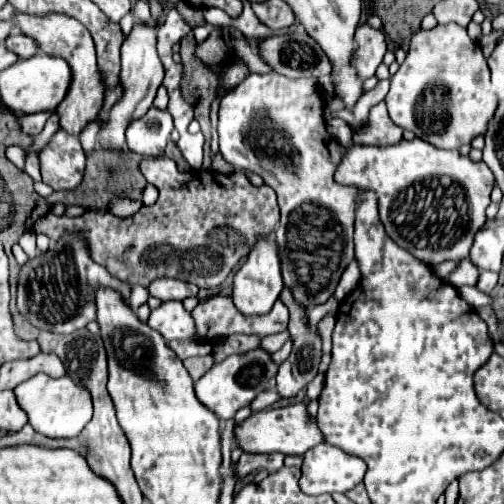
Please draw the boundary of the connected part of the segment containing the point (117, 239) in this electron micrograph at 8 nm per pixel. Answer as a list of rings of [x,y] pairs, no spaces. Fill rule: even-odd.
[[[163,155],[159,159],[141,159],[139,169],[145,175],[145,179],[159,189],[159,199],[153,205],[141,205],[141,209],[135,215],[129,215],[127,219],[119,219],[113,213],[93,213],[93,211],[77,219],[55,217],[53,213],[47,213],[35,221],[33,231],[47,235],[51,241],[59,239],[59,235],[67,235],[67,231],[79,231],[79,235],[87,239],[91,259],[95,259],[95,263],[99,263],[111,275],[129,285],[149,287],[149,283],[155,279],[173,277],[193,283],[199,289],[213,289],[227,279],[233,267],[237,267],[239,261],[249,255],[251,247],[259,239],[265,239],[277,227],[279,207],[275,191],[267,185],[261,187],[251,185],[249,179],[239,171],[229,175],[203,169],[183,173],[177,169],[173,159]]]

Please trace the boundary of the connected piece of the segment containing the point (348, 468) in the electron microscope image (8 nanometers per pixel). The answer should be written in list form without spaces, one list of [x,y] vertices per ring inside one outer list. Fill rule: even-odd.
[[[321,443],[317,447],[313,447],[311,451],[307,451],[303,455],[303,465],[301,465],[301,479],[299,479],[299,487],[303,493],[307,495],[323,495],[323,493],[347,493],[349,489],[353,489],[355,485],[359,485],[363,481],[365,475],[365,463],[353,455],[343,453],[339,447],[329,445],[329,443]]]

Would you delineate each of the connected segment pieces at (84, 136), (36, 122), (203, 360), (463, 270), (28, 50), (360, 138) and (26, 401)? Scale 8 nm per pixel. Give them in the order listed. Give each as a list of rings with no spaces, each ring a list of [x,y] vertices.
[[[91,123],[87,125],[87,129],[81,133],[81,145],[87,153],[91,153],[97,145],[97,131],[99,131],[99,123]]]
[[[15,113],[15,115],[19,119],[19,125],[23,127],[23,131],[31,137],[37,137],[51,113],[37,113],[37,115],[19,115],[19,113]]]
[[[209,353],[207,357],[189,357],[183,363],[185,363],[187,371],[191,371],[191,377],[197,381],[197,379],[201,379],[213,367],[215,359],[213,359],[213,353]]]
[[[463,259],[457,269],[447,277],[447,281],[455,287],[463,287],[463,285],[475,285],[479,279],[479,269],[469,261],[469,259]]]
[[[17,29],[7,37],[5,45],[7,45],[13,53],[17,53],[21,59],[29,59],[31,55],[37,55],[37,53],[39,53],[39,43],[37,43],[35,39],[31,39],[31,37],[19,33]]]
[[[375,107],[371,109],[371,121],[367,121],[363,127],[355,131],[355,143],[365,145],[395,145],[403,139],[403,129],[399,129],[395,123],[391,123],[391,117],[387,115],[387,107]]]
[[[35,375],[33,379],[17,385],[15,395],[33,429],[47,437],[75,437],[91,421],[93,415],[89,391],[67,375],[59,379],[53,379],[49,375]]]

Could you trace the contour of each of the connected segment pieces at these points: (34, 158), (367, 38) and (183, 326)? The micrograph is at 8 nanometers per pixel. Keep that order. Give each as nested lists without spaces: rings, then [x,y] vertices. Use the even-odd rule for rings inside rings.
[[[38,152],[30,154],[27,157],[24,171],[33,179],[34,182],[42,180],[40,173]]]
[[[363,23],[357,27],[355,41],[359,47],[357,47],[357,53],[353,55],[353,65],[361,79],[373,77],[387,51],[385,35],[383,31],[373,29],[369,23]]]
[[[167,301],[161,303],[155,311],[151,311],[149,327],[159,331],[167,341],[169,339],[191,339],[197,341],[195,321],[191,319],[191,313],[183,307],[181,301]]]

